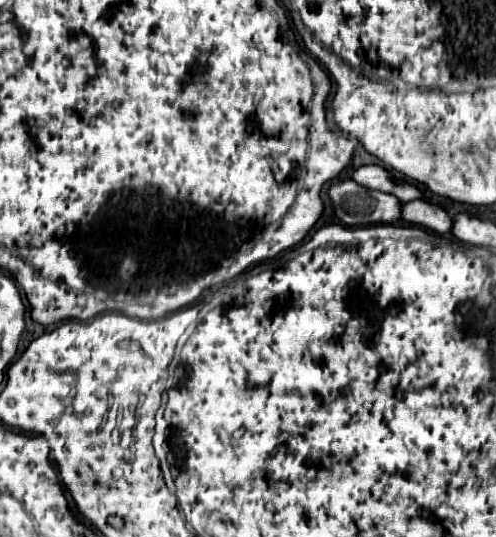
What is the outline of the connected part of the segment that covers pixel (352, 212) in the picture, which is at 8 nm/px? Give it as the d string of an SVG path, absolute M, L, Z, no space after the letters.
M344 180L328 188L334 214L346 226L366 226L376 222L394 222L400 218L402 202L384 192L368 190L354 180Z

